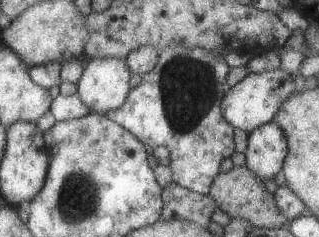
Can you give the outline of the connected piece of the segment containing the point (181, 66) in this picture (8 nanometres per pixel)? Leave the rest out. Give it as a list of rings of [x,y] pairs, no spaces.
[[[171,44],[160,51],[157,65],[141,78],[139,85],[131,88],[127,100],[119,108],[107,110],[102,115],[125,128],[132,136],[141,140],[145,147],[167,147],[171,153],[170,168],[174,183],[197,194],[210,195],[213,182],[221,173],[221,162],[236,153],[233,126],[223,118],[221,109],[230,70],[225,56],[203,50],[199,46],[187,48],[185,44]]]

